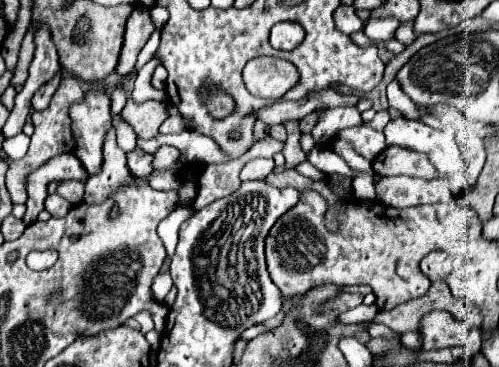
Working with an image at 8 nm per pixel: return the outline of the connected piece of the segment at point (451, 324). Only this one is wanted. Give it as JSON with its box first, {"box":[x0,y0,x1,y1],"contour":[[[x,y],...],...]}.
{"box":[420,311,470,349],"contour":[[[444,311],[428,313],[420,323],[420,333],[424,339],[424,349],[446,349],[466,345],[470,327],[464,321],[456,321]]]}

